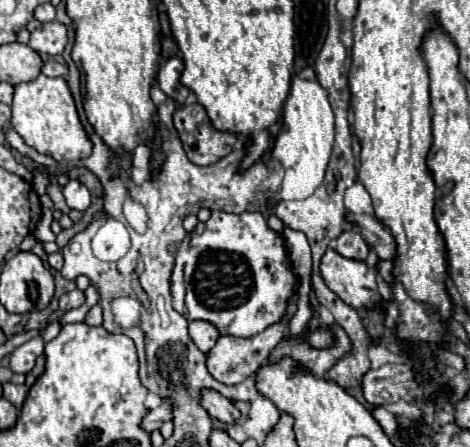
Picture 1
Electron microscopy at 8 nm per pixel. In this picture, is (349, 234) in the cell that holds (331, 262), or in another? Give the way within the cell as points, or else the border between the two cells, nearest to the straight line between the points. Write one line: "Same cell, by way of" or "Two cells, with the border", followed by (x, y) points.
Two cells, with the border (333, 245), (333, 248), (338, 253), (340, 253), (342, 257), (356, 261), (365, 261)

